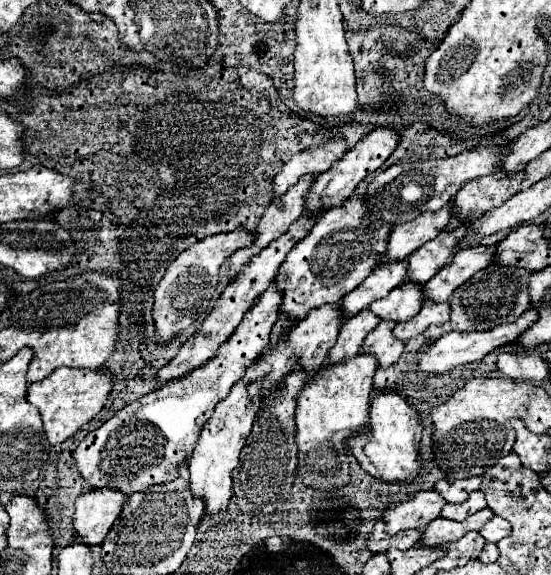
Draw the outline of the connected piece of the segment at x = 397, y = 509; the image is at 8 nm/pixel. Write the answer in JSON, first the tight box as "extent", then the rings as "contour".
{"extent":[383,491,445,535],"contour":[[[419,491],[413,499],[395,503],[383,513],[383,521],[387,523],[387,533],[395,535],[403,529],[417,529],[421,531],[433,519],[441,517],[441,509],[445,499],[439,491]]]}

